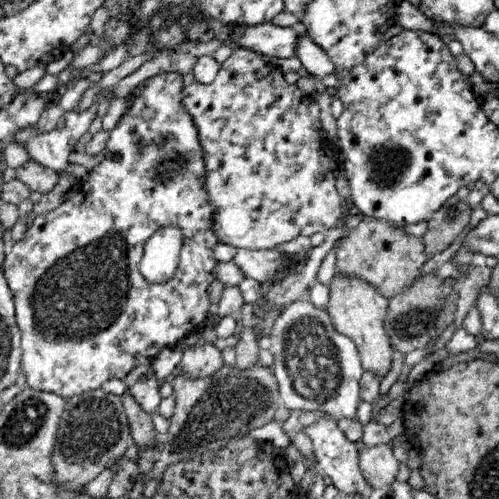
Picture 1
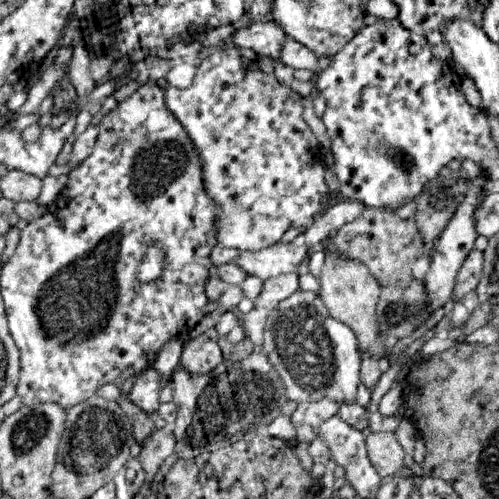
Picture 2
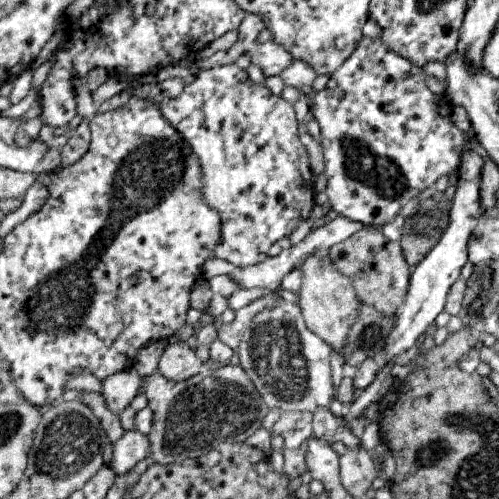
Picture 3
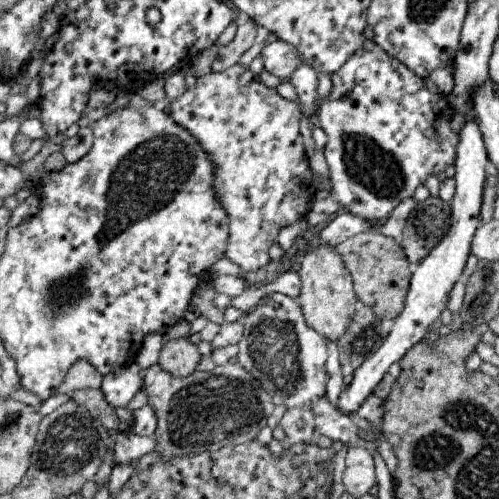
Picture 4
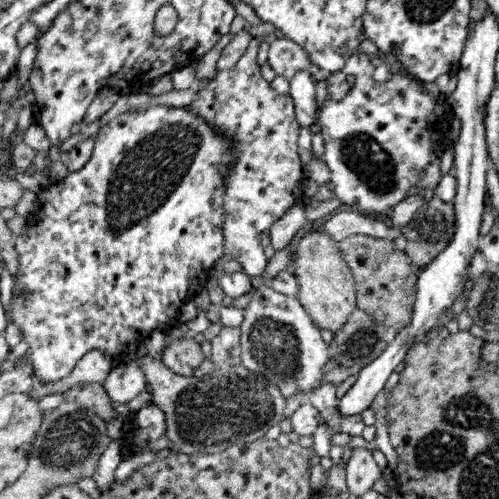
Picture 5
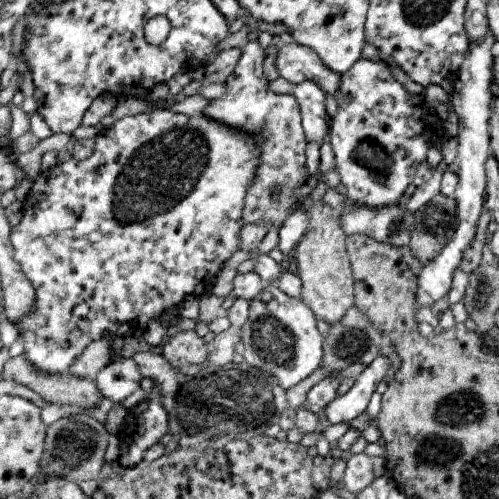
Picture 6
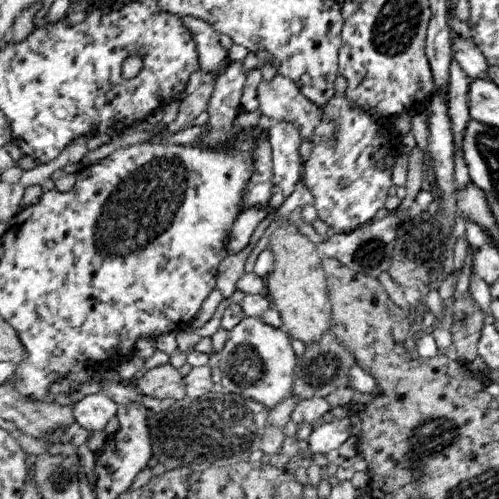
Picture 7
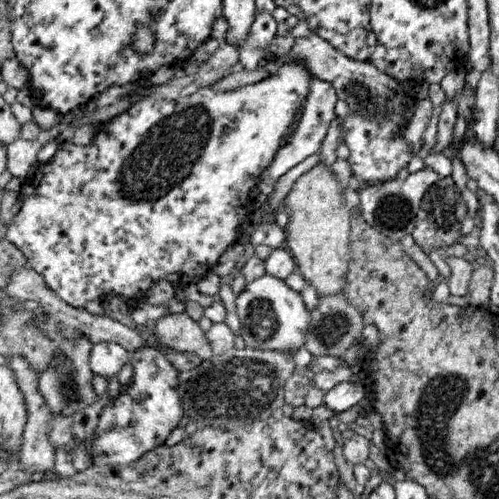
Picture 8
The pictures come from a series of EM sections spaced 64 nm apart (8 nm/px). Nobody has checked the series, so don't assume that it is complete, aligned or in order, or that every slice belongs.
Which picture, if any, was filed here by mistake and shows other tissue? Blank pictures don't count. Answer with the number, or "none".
none

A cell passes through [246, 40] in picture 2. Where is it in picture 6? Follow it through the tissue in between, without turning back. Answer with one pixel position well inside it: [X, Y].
[297, 63]

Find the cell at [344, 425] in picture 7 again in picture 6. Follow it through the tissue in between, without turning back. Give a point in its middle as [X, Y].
[345, 409]

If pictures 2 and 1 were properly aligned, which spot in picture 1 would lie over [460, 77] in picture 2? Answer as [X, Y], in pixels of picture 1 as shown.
[481, 95]

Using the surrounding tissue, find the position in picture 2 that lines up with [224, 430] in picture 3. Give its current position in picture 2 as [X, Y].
[251, 417]

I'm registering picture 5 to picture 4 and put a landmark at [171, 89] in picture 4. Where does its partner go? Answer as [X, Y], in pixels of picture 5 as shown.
[177, 82]

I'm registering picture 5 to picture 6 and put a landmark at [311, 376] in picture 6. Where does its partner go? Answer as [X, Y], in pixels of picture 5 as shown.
[314, 376]

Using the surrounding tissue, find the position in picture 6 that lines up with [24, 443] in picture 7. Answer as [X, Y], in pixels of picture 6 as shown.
[42, 410]

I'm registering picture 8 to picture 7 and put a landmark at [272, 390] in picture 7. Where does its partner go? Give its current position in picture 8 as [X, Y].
[293, 350]

